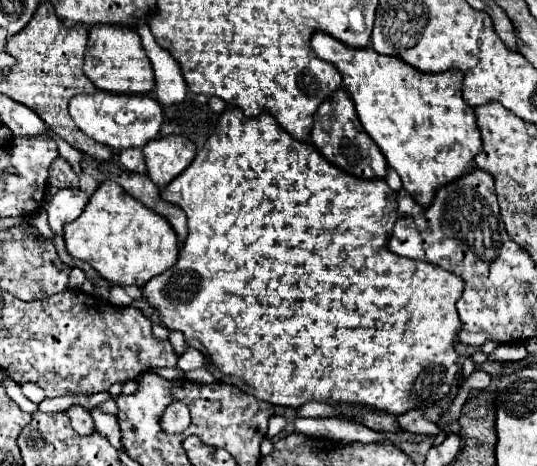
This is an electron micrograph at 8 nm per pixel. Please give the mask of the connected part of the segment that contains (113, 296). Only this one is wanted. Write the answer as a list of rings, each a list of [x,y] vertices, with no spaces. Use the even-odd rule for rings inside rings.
[[[114,285],[110,288],[109,301],[118,307],[130,306],[134,300],[125,292],[124,288]]]

